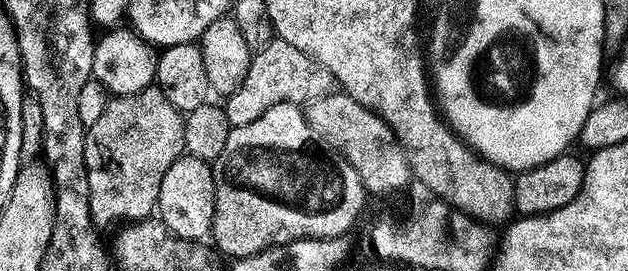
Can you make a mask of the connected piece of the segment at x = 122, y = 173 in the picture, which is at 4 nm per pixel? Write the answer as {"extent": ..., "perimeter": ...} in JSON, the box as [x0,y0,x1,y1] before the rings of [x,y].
{"extent":[83,84,184,227],"perimeter":[[[152,84],[133,95],[112,97],[105,112],[89,127],[83,135],[83,163],[87,173],[87,199],[91,205],[91,219],[96,227],[111,226],[114,222],[130,224],[141,222],[156,213],[161,192],[161,180],[165,172],[173,168],[177,159],[184,157],[183,149],[184,115]]]}

